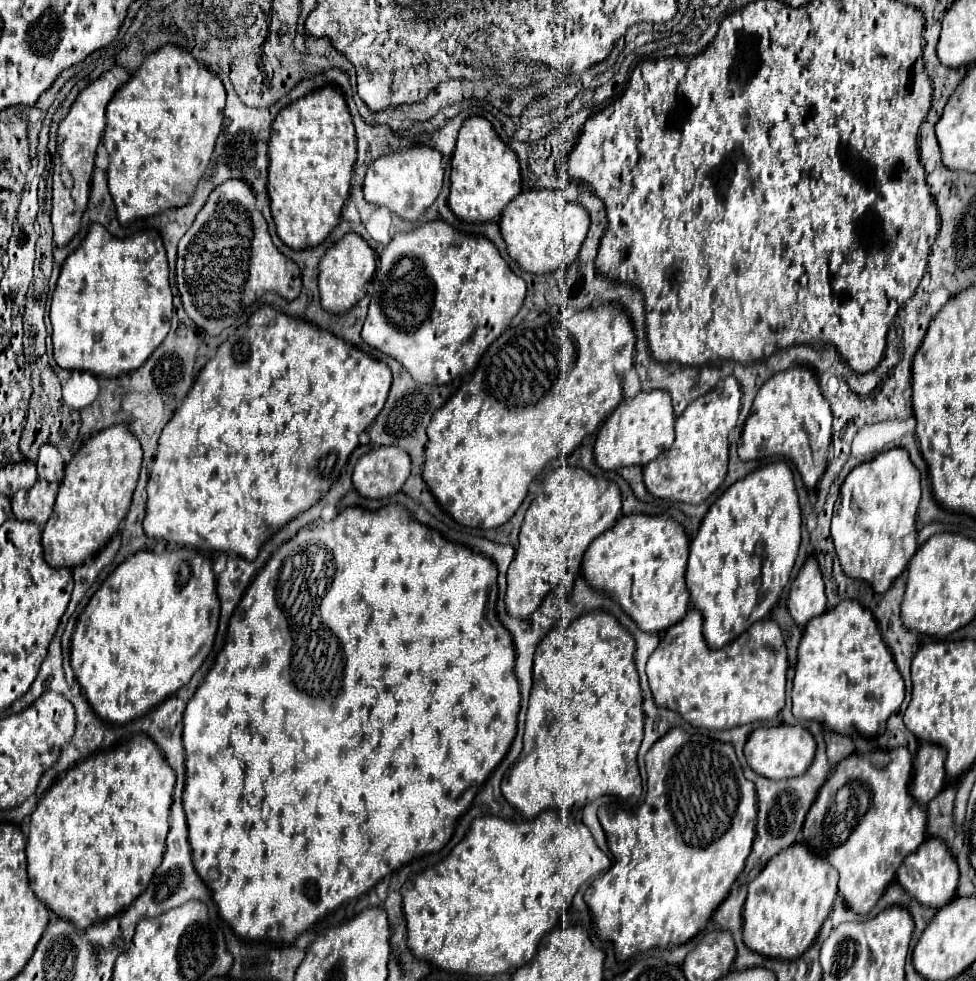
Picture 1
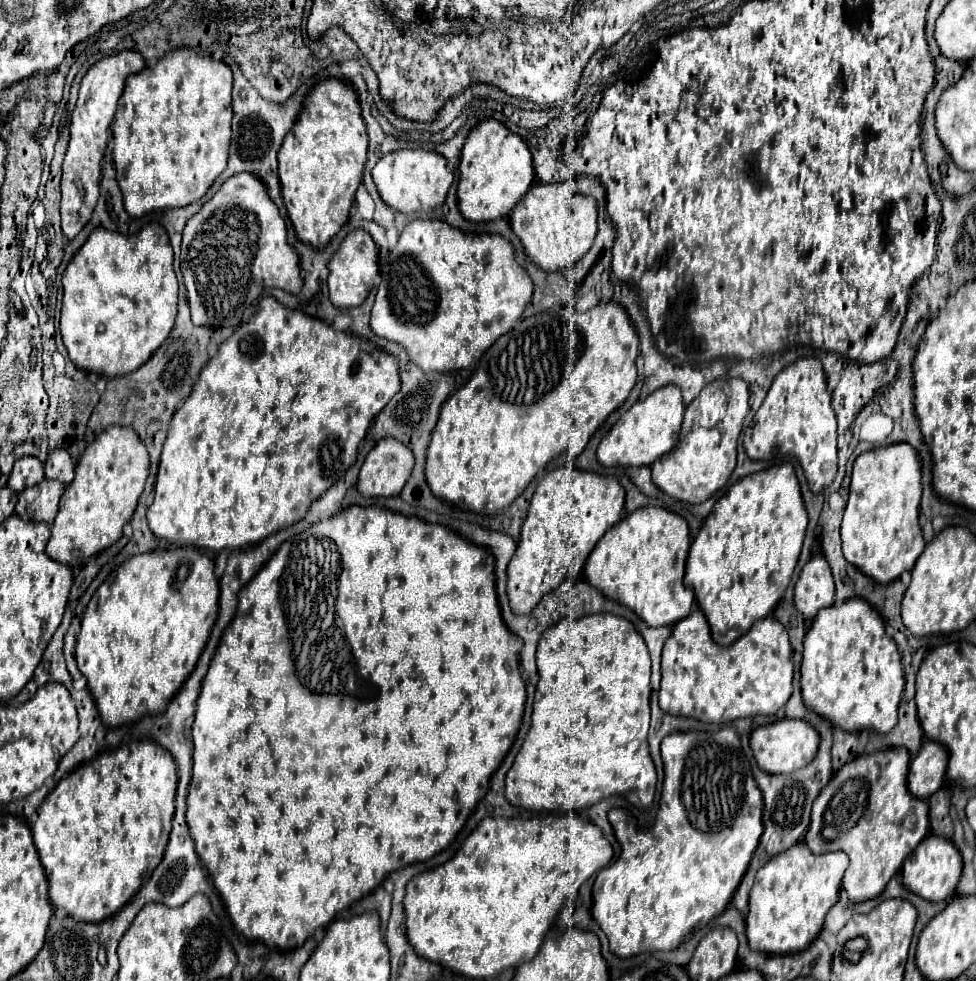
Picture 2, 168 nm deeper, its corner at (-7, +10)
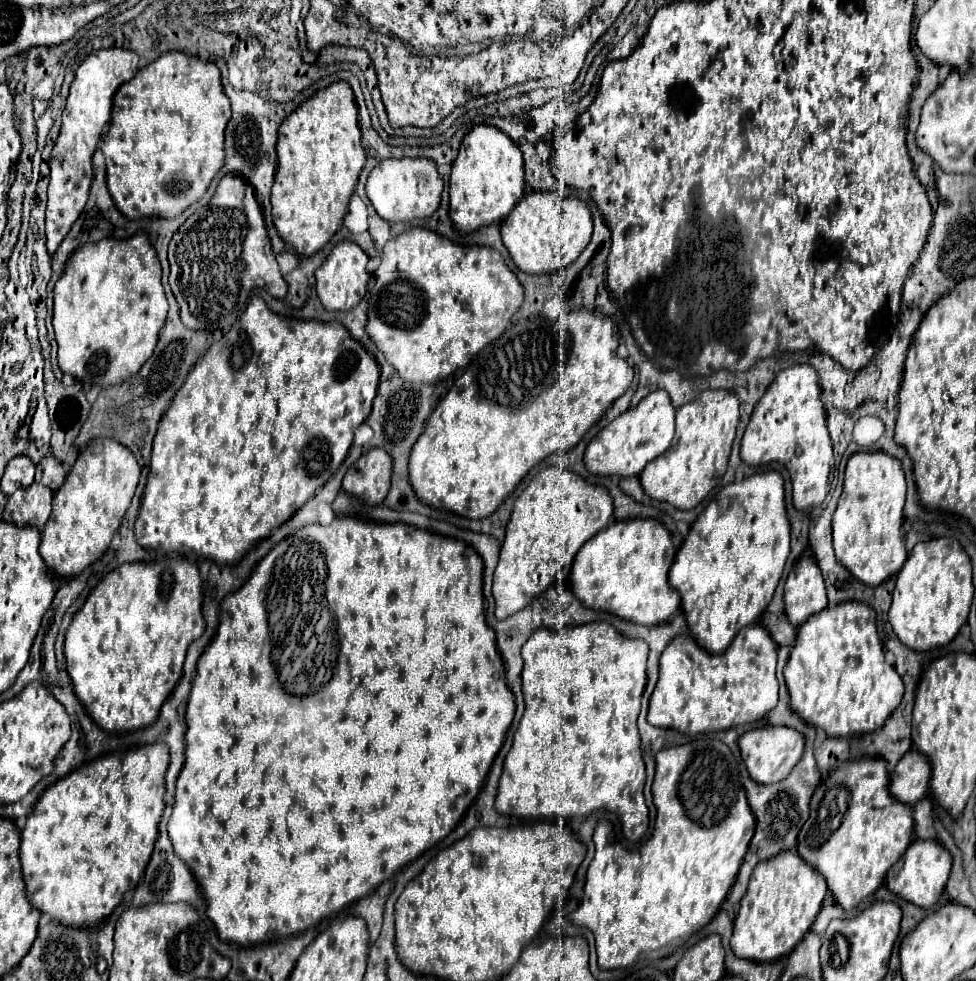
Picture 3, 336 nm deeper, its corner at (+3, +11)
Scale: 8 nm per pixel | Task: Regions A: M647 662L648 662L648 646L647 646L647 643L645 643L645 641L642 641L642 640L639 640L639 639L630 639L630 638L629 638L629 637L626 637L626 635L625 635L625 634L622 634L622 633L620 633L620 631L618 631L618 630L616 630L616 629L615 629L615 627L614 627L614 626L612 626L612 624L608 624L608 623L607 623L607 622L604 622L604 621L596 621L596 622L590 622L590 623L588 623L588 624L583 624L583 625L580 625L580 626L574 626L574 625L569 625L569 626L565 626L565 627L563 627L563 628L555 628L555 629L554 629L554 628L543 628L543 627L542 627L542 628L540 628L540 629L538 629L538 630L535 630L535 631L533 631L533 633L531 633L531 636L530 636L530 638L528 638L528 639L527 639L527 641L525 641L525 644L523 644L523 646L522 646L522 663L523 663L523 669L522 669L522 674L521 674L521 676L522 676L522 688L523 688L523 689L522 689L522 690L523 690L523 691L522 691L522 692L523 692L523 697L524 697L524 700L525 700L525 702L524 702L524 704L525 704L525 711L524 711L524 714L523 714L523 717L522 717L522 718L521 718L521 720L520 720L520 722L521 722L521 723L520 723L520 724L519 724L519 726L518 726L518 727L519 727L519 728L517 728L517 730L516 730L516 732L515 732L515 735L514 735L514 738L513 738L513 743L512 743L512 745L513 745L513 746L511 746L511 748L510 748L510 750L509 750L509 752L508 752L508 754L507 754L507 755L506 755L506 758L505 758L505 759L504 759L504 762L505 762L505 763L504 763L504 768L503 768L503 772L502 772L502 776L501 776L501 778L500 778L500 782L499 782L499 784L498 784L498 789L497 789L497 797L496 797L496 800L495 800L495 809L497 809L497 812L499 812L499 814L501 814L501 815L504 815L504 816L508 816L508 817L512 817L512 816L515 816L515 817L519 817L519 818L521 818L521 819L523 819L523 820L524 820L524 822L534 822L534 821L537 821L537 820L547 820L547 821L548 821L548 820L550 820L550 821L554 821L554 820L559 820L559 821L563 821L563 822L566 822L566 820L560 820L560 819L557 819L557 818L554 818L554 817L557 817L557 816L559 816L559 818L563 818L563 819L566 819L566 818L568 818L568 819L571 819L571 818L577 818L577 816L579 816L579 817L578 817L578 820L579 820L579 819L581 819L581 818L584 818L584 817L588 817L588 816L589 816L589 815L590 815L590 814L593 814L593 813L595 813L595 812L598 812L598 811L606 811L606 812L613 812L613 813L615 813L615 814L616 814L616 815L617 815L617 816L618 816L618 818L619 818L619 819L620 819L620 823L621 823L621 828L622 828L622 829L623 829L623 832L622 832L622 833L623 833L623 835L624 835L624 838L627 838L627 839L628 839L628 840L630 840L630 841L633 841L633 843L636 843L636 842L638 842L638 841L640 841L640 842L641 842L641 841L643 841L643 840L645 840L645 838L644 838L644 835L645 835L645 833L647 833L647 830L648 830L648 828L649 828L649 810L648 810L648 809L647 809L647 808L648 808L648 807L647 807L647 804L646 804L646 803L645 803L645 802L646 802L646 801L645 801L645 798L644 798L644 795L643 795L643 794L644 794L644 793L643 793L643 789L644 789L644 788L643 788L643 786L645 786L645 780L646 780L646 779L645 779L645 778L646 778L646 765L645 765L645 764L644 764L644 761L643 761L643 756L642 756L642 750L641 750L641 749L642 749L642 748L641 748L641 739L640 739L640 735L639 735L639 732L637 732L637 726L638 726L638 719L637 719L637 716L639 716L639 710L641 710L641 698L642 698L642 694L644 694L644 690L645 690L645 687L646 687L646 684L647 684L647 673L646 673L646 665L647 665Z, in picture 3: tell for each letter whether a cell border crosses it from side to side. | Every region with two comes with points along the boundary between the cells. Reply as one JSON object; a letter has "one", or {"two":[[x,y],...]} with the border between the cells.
{"A":"one"}

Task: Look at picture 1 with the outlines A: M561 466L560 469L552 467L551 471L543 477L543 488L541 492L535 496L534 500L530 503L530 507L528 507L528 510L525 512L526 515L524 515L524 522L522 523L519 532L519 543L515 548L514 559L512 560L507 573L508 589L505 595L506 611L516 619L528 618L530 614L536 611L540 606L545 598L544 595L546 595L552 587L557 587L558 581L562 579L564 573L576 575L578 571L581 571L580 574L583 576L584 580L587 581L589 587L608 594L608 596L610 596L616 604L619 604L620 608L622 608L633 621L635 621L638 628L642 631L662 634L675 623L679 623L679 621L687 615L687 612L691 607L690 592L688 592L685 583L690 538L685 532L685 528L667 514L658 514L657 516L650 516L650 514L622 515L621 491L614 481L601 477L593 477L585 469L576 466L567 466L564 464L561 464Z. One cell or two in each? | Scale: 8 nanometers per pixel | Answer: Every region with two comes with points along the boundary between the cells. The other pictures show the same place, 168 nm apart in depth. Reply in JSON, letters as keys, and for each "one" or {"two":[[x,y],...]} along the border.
{"A":{"two":[[622,515],[584,551],[580,565],[581,570]]}}

